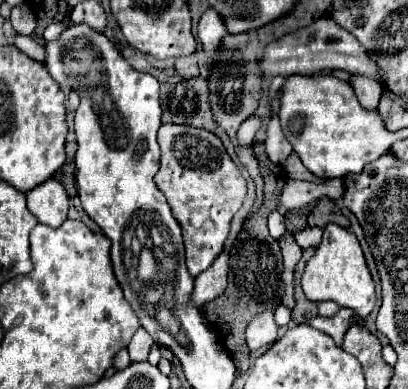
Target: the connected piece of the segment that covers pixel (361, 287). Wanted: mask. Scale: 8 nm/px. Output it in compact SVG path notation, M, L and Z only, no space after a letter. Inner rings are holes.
M337 224L325 226L323 240L305 266L301 286L303 286L305 296L311 302L333 300L341 308L355 310L361 318L367 318L371 314L375 300L377 300L375 298L375 282L369 274L369 268L367 268L367 262L365 262L365 256L363 256L363 250L359 246L357 236L351 230L341 228Z

